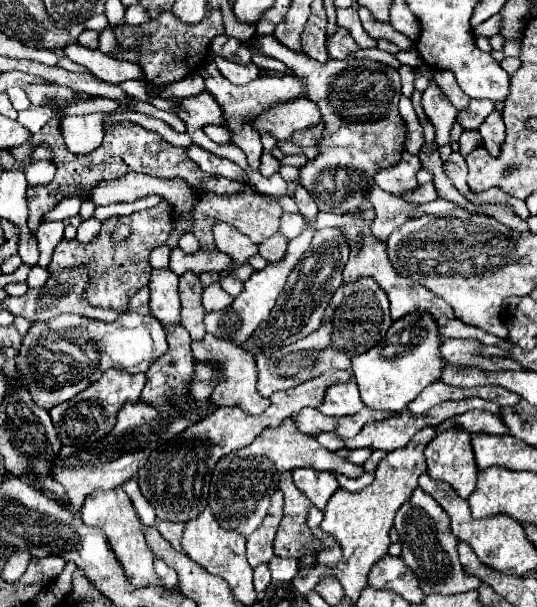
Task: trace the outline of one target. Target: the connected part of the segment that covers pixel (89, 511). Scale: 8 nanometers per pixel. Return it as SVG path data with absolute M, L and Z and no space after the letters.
M99 490L87 496L83 510L81 510L81 518L87 526L95 526L101 528L107 534L107 540L111 544L111 550L115 552L117 560L121 562L121 566L125 568L125 574L131 578L133 586L141 588L147 584L153 586L161 586L161 578L155 574L153 570L153 562L155 556L149 550L147 542L145 542L145 534L143 534L143 524L129 500L129 496L123 490Z

